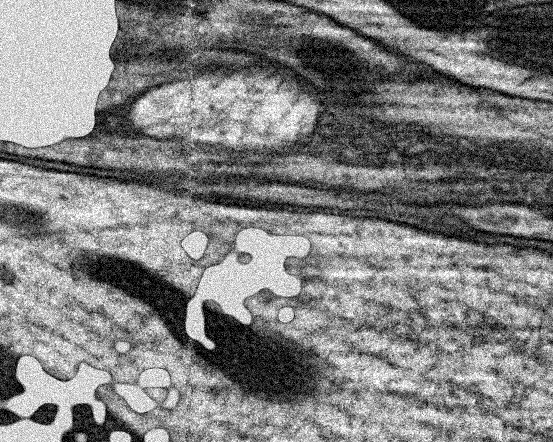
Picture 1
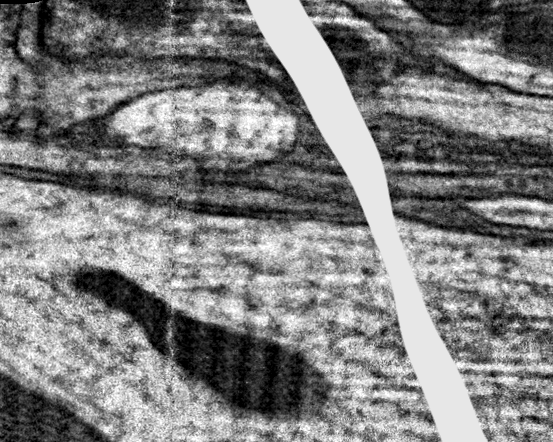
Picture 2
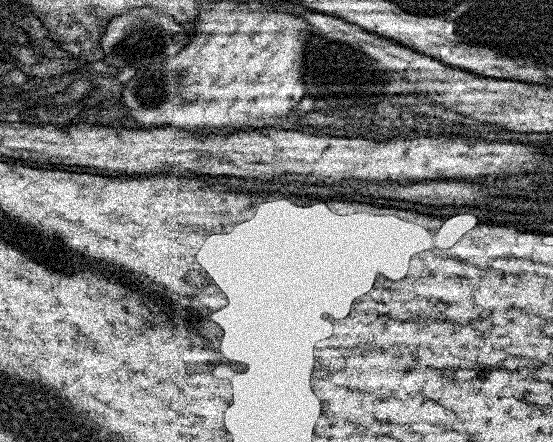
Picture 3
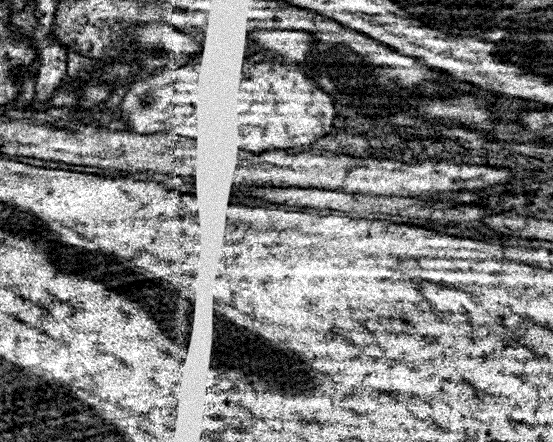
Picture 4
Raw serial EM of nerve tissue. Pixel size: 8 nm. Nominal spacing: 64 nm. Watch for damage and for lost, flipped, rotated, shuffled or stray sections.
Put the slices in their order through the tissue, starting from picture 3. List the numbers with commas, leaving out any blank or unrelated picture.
3, 4, 1, 2

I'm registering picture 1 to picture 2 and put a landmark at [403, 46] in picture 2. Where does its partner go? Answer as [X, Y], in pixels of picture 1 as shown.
[388, 54]

